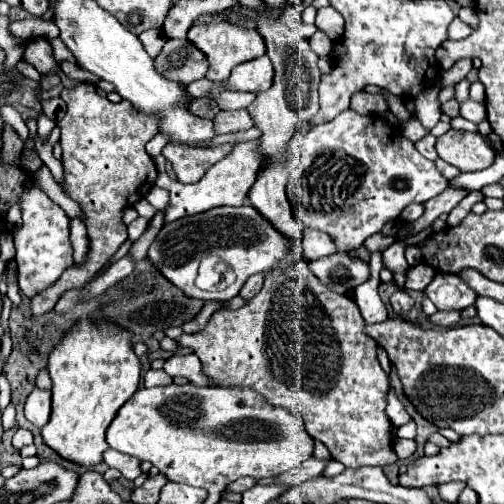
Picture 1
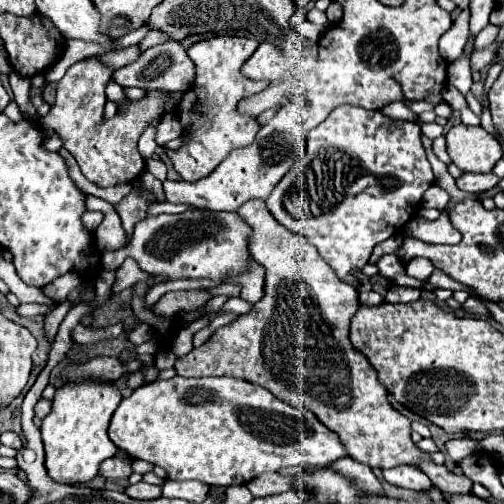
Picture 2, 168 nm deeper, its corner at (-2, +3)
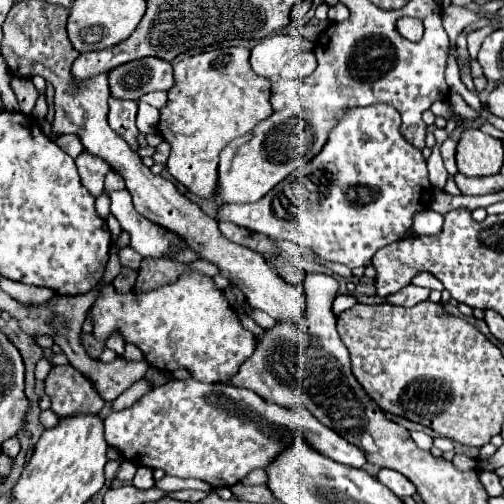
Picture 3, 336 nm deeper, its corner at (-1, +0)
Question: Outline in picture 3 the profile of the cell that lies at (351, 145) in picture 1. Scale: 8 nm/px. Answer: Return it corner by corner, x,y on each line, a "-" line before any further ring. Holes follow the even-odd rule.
372,104
346,110
344,118
330,132
330,138
316,160
310,160
304,168
292,172
292,176
272,188
264,200
258,200
256,204
220,206
220,220
234,222
270,238
290,240
348,268
360,268
370,264
370,258
376,250
410,236
412,218
416,212
428,208
430,196
432,184
428,180
426,160
418,148
402,138
400,114
388,104
-
364,190
368,192
368,200
362,196

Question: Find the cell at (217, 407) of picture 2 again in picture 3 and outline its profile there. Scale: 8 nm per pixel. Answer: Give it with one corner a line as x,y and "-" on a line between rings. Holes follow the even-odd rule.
192,378
170,380
164,386
152,388
134,406
122,412
112,412
108,418
104,418
104,440
110,446
118,448
126,460
134,462
136,466
160,468
168,476
198,478
214,488
230,488
240,482
250,470
266,468
284,448
292,444
298,434
302,434
314,450
332,460
354,468
362,468
366,464
364,450
320,424
306,408
282,408
278,404
268,404
256,392
228,384
202,384

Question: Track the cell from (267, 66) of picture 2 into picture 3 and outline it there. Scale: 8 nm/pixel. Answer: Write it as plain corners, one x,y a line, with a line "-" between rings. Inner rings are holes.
276,34
276,36
264,38
262,42
258,42
252,48
250,64
256,74
270,78
270,76
278,74
282,70
282,66
300,52
304,52
304,42
300,42
288,34

